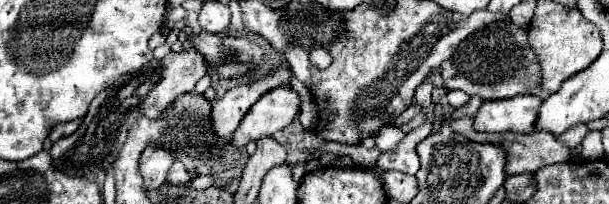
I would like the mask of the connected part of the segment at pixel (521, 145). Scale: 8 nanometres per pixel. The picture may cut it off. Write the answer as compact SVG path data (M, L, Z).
M459 118L459 120L451 122L451 126L455 126L455 130L461 130L463 134L467 134L467 138L471 138L475 142L501 142L503 146L507 146L507 174L509 176L523 174L523 172L535 172L535 170L541 170L543 166L569 162L569 160L573 160L577 156L577 150L561 144L553 134L547 134L547 132L533 132L533 134L513 134L513 132L483 134L483 132L475 132L471 124L473 124L471 118Z

